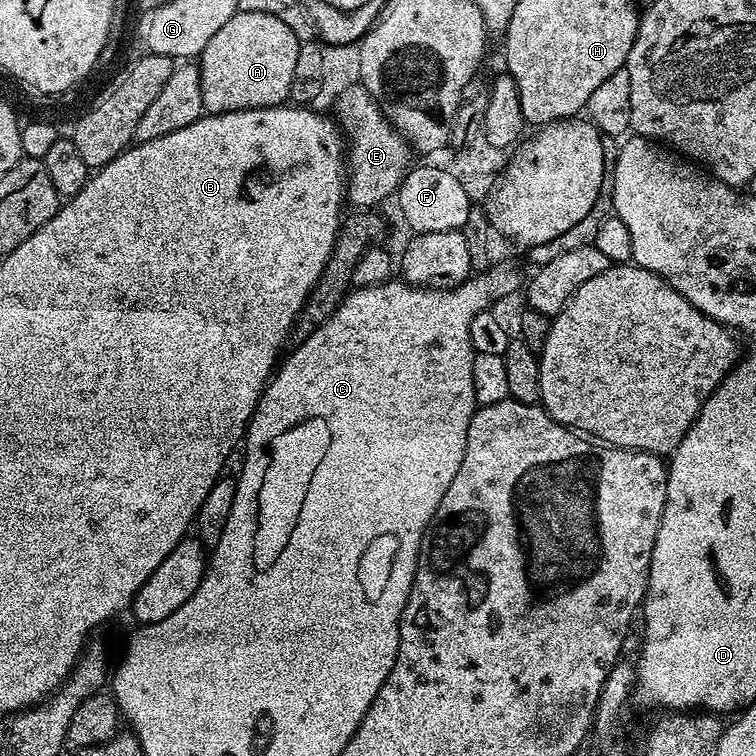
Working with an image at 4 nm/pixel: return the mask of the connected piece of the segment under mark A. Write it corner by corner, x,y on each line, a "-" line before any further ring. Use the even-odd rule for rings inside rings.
236,12
234,18
206,42
206,50
198,57
205,113
283,105
290,94
290,78
301,43
294,30
290,30
282,18
274,18
274,14

